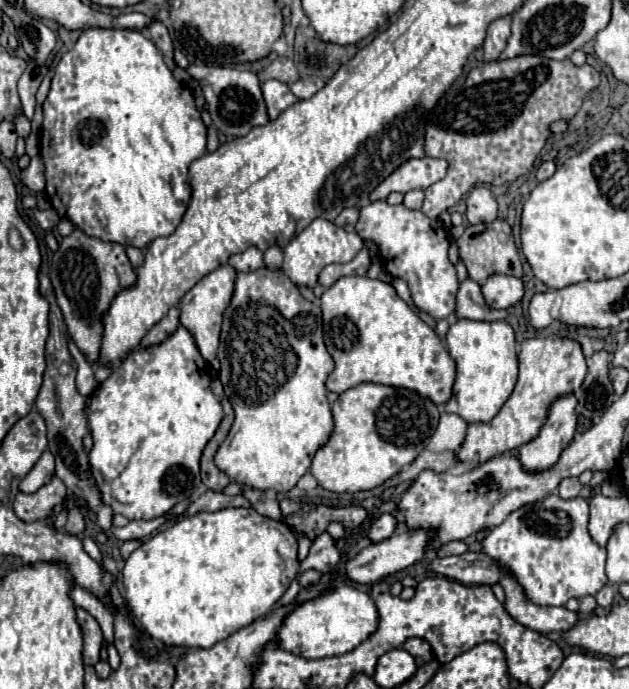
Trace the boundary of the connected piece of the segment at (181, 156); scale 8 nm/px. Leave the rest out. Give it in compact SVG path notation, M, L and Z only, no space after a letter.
M120 27L84 29L76 45L56 65L52 87L50 87L48 99L44 101L42 109L44 109L44 123L42 123L42 135L40 135L40 155L46 165L46 195L52 207L60 213L60 217L70 219L78 229L82 229L90 237L98 237L102 241L114 241L124 247L134 245L140 249L146 247L152 239L160 235L170 235L178 227L188 207L188 201L190 201L188 167L194 159L206 153L206 127L194 105L194 97L190 89L172 77L172 71L166 67L162 53L156 49L156 45L146 35L142 35L140 31L120 29Z

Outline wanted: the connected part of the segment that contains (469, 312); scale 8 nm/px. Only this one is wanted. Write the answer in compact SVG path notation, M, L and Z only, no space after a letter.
M466 277L460 283L460 291L456 297L456 315L460 319L474 319L474 321L498 321L506 319L506 311L502 309L500 313L496 309L490 309L480 293L480 285Z

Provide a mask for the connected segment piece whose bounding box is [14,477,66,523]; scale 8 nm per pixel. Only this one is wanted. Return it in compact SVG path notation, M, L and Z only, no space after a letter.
M54 477L48 485L40 487L36 493L28 495L20 491L14 499L14 513L24 523L46 519L50 517L52 509L64 501L64 497L66 497L66 487L58 477Z

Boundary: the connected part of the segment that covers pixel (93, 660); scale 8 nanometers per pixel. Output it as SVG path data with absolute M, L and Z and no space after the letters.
M76 607L76 621L80 621L80 629L84 633L84 653L82 659L86 665L96 665L100 659L100 649L104 645L104 637L98 621L84 609Z

